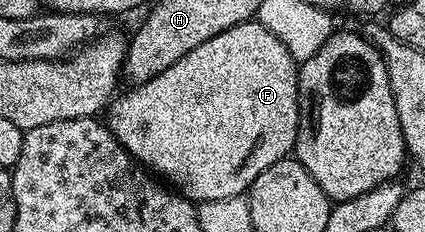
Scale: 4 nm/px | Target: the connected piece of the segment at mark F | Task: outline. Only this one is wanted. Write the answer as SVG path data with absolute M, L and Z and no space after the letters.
M257 21L232 25L232 29L224 29L224 33L216 33L216 37L212 37L212 41L204 41L204 45L196 45L196 49L192 49L192 53L184 53L184 57L180 57L180 61L176 61L176 65L168 65L168 69L164 69L164 73L152 77L152 81L131 86L129 88L131 91L124 92L125 90L123 90L109 104L108 126L110 132L118 138L120 145L129 155L134 156L143 167L149 169L155 176L161 177L178 194L186 196L195 204L245 196L249 192L250 186L256 181L256 177L260 177L260 173L264 173L264 169L276 165L276 161L287 158L294 150L300 121L298 69L299 64L294 62L292 53L288 53L288 49L284 49L284 45L280 45L280 37L268 33L268 29L264 29L264 25L260 25Z

